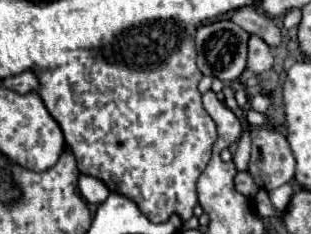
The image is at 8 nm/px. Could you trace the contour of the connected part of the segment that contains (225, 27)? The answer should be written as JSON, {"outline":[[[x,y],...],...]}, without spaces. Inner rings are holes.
{"outline":[[[232,21],[200,25],[196,33],[198,69],[220,81],[234,81],[246,69],[246,45],[250,35],[238,33]]]}

